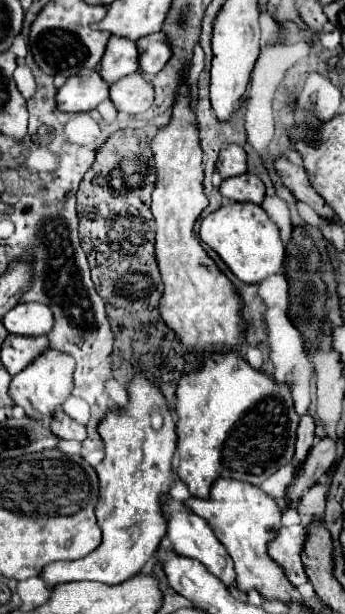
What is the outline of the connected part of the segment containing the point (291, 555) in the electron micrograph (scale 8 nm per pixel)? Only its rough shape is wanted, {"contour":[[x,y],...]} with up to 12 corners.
{"contour":[[281,527],[267,545],[295,587],[307,583],[299,557],[305,527]]}

